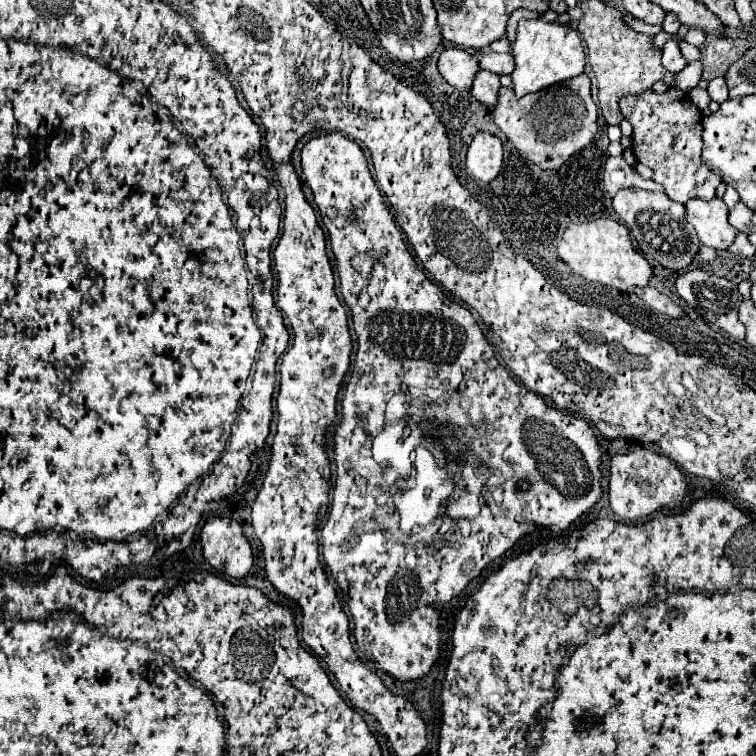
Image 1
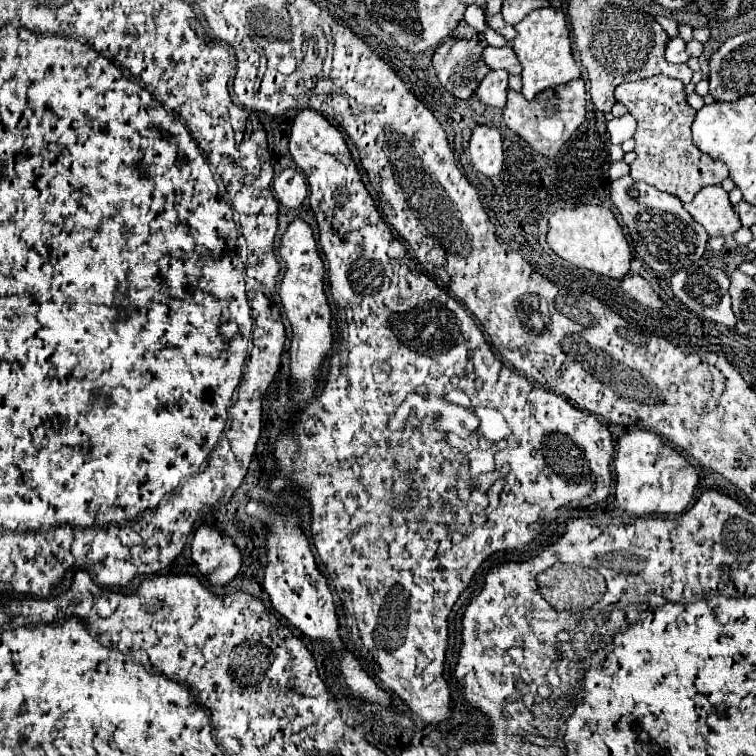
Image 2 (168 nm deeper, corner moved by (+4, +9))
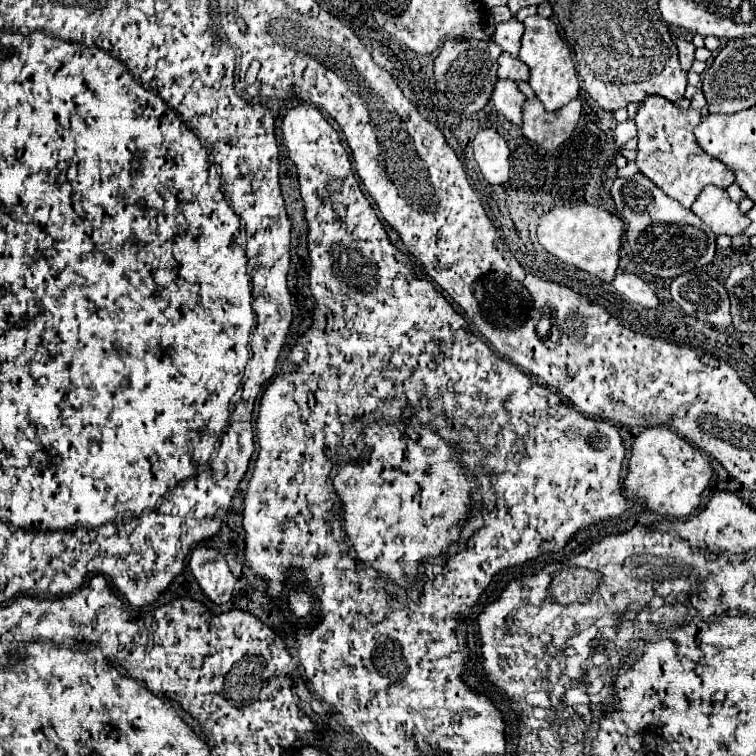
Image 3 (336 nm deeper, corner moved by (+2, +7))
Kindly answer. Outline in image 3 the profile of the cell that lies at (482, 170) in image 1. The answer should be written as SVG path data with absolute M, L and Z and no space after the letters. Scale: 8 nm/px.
M481 130L473 140L473 152L489 184L503 184L509 178L509 148L497 130Z

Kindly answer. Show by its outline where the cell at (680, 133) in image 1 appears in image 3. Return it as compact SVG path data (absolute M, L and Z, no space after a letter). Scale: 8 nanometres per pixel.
M647 96L639 104L639 112L635 116L639 134L637 134L637 160L639 172L645 174L655 186L659 186L667 196L675 198L683 208L691 208L697 194L707 186L727 188L735 182L735 174L717 158L703 152L693 136L693 128L699 124L701 112L687 108L681 110L677 104L663 100L663 96Z

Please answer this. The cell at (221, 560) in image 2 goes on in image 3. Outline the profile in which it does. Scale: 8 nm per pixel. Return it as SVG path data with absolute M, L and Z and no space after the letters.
M205 544L195 546L189 560L189 568L197 578L201 590L209 596L213 604L225 604L231 600L233 586L237 580L219 550L209 548Z

